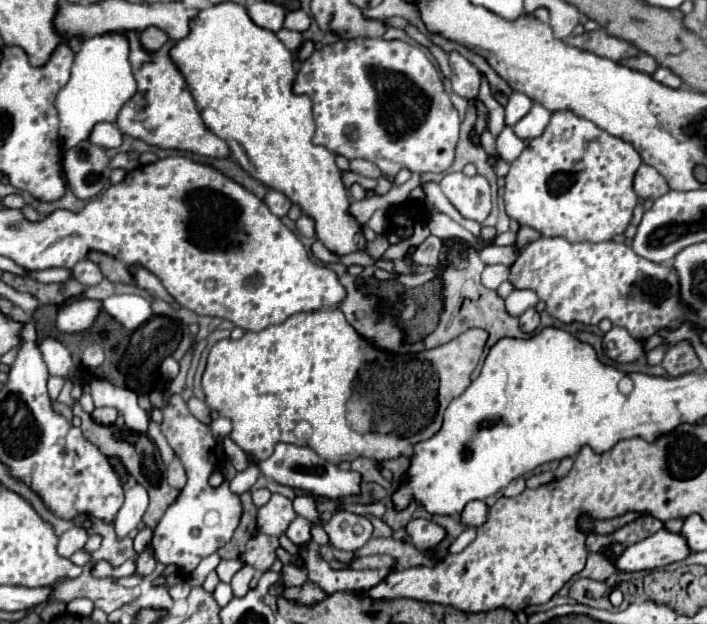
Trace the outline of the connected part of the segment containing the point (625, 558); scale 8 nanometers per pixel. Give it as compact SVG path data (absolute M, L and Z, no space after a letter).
M666 529L656 531L644 541L626 545L620 555L614 555L610 549L600 551L618 571L644 571L658 569L668 563L676 563L688 557L690 549L686 547L686 539L680 533L668 533Z

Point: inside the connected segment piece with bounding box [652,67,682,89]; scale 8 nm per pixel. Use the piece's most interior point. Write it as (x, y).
(662, 75)

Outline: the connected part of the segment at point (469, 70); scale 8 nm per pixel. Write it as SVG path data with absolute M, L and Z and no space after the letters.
M450 51L448 63L452 67L452 91L464 99L476 99L480 87L480 71L458 51Z

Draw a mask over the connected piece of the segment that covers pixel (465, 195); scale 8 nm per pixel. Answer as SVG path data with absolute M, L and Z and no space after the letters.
M446 173L444 179L440 181L440 187L444 195L450 199L450 203L460 211L462 217L482 223L490 215L490 185L482 175L466 177L464 173Z

